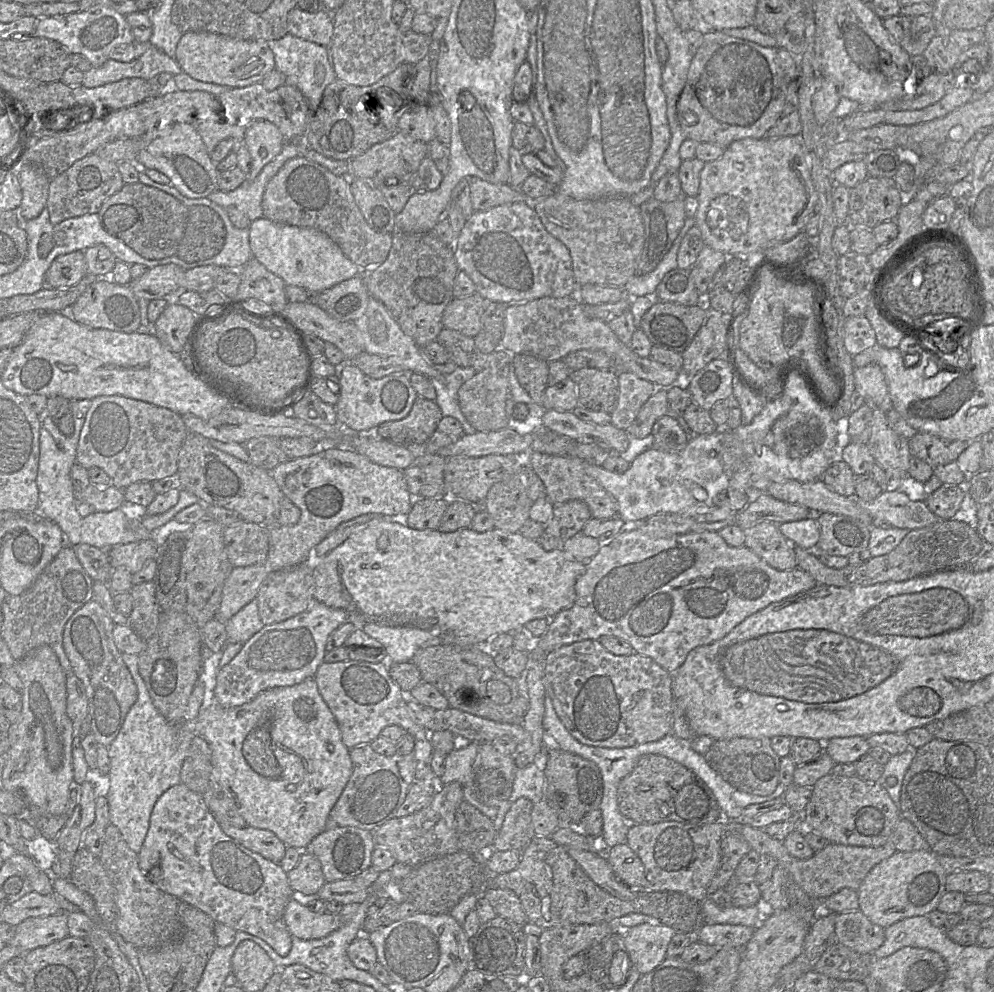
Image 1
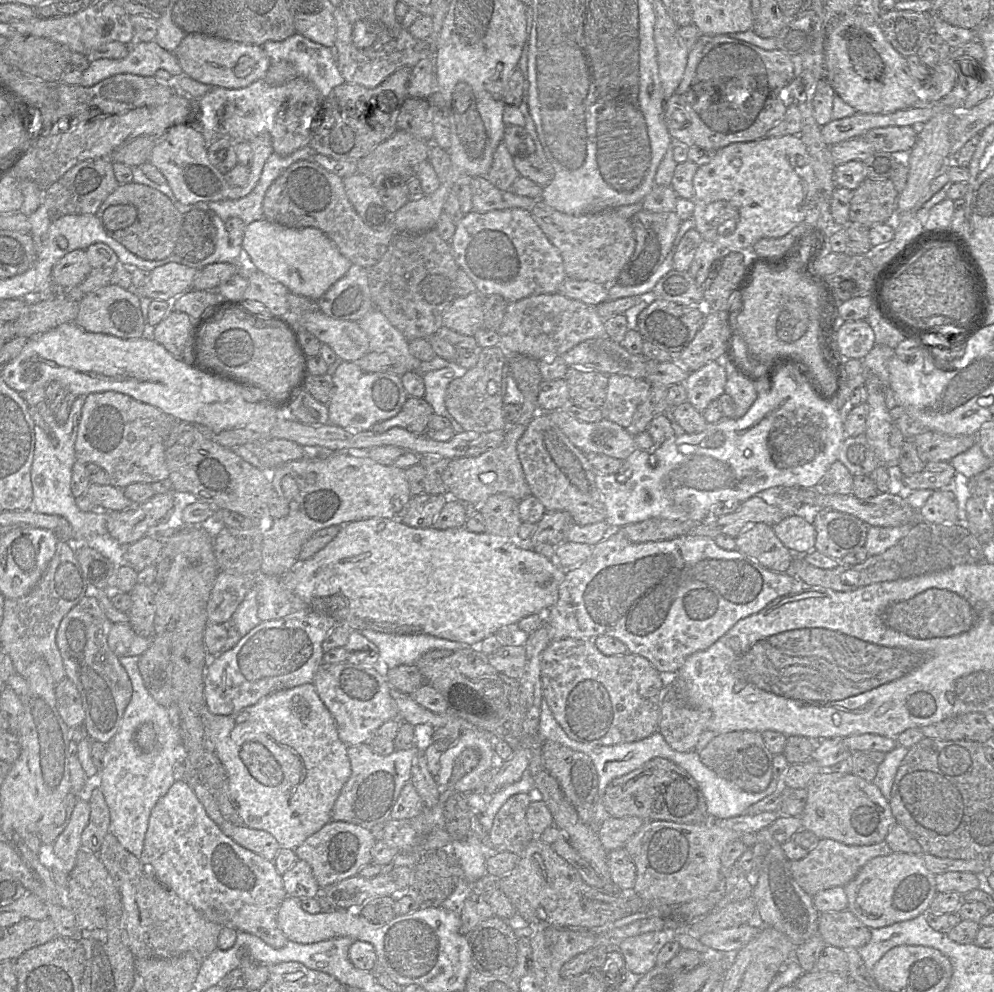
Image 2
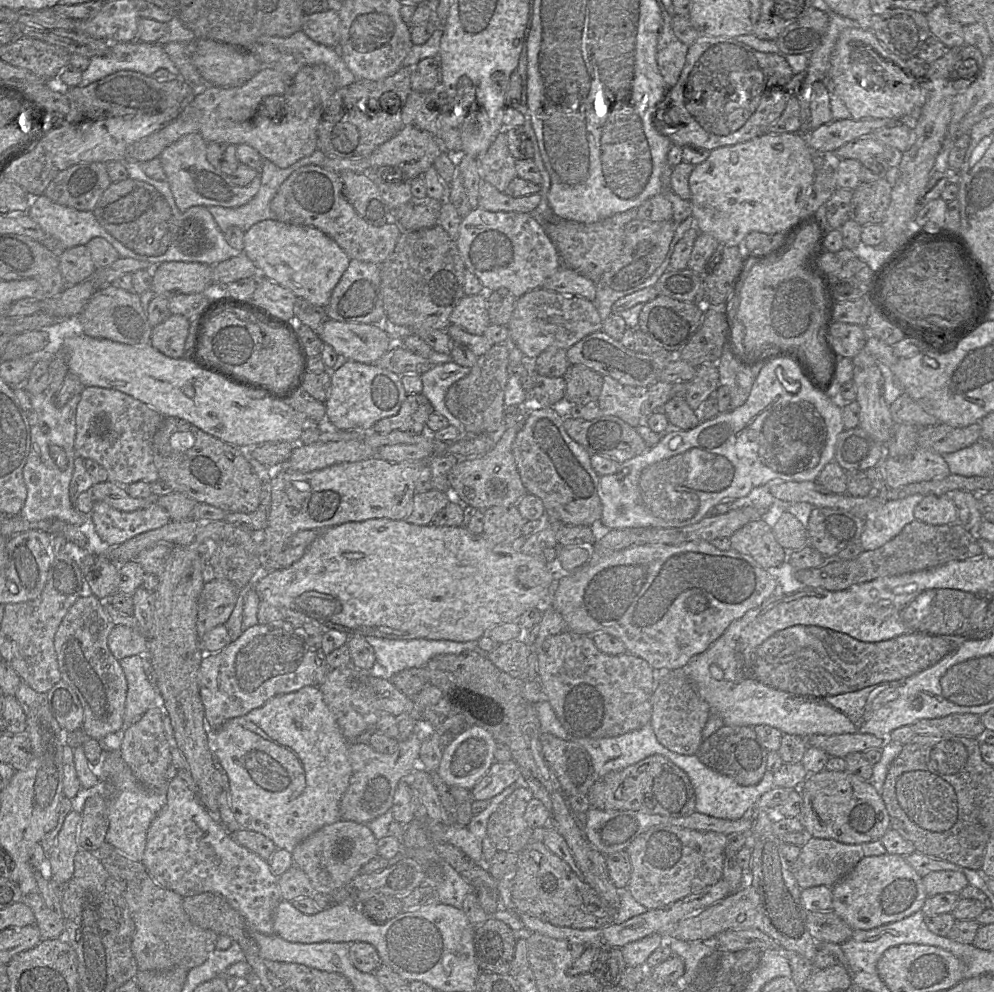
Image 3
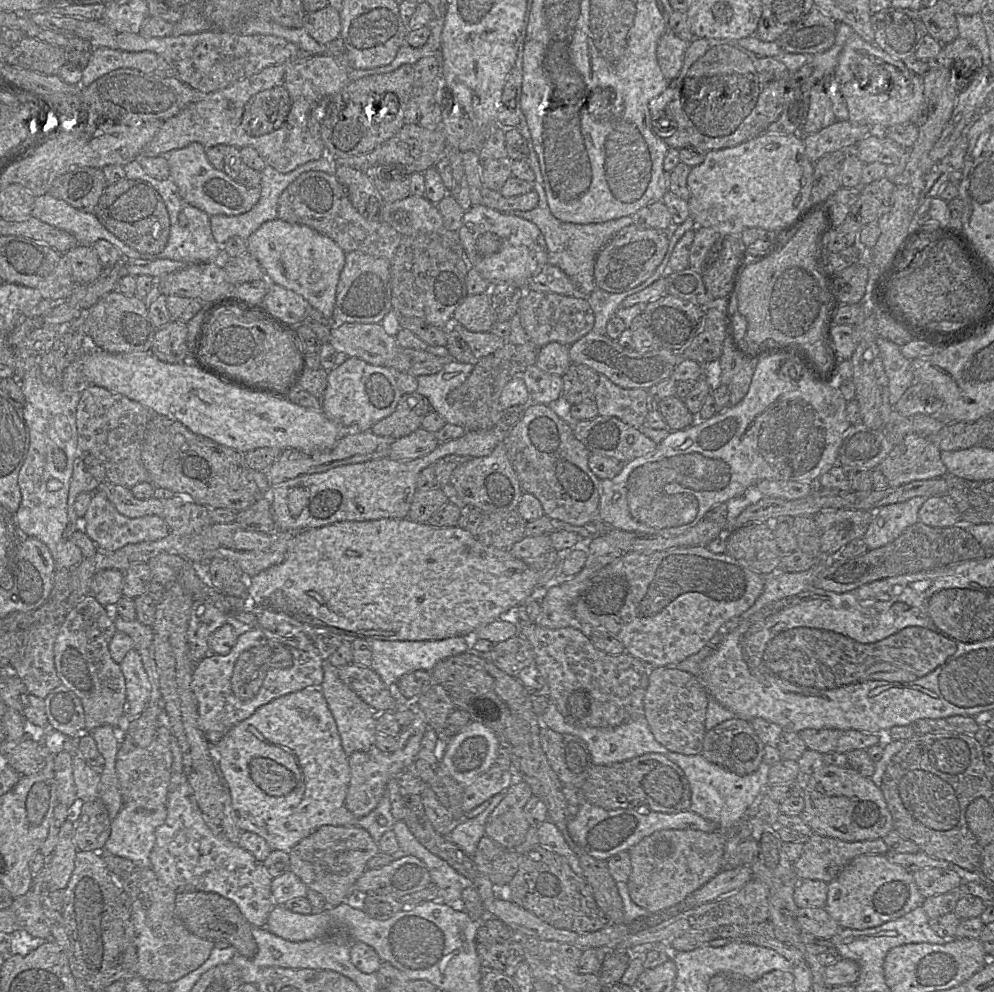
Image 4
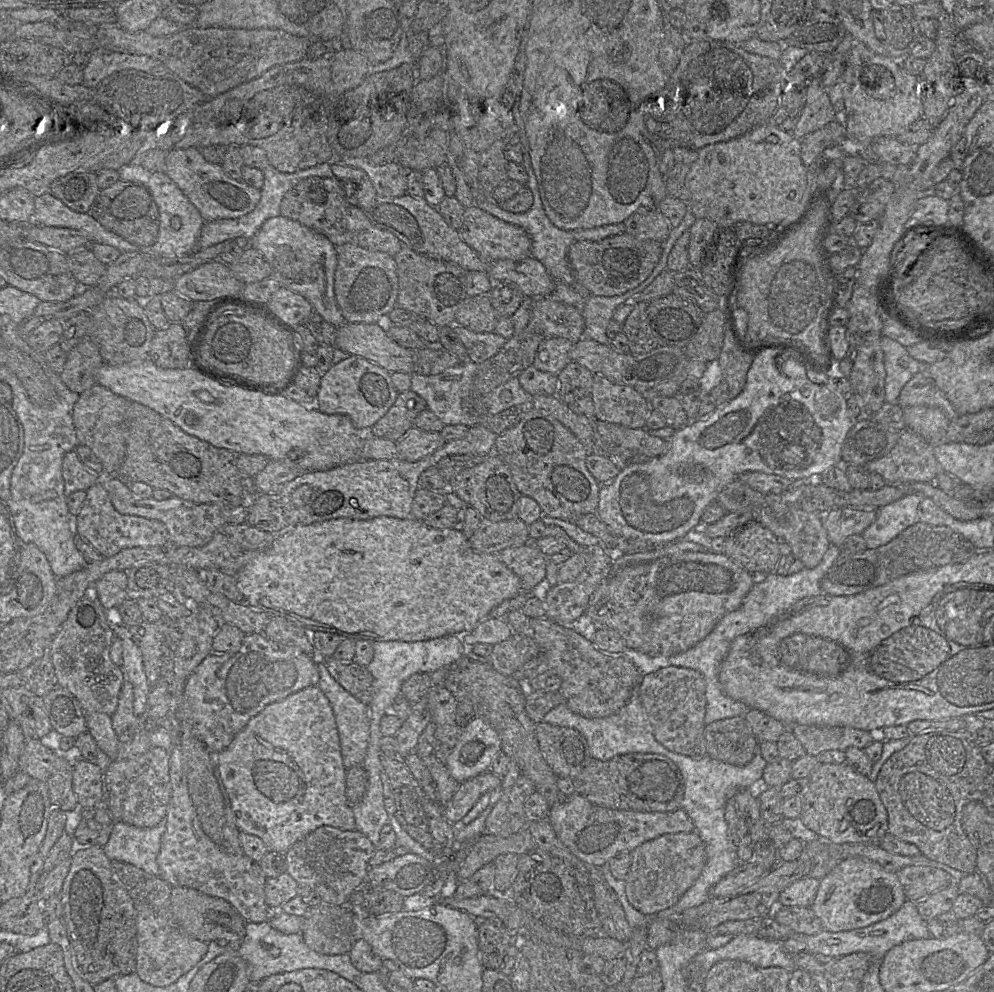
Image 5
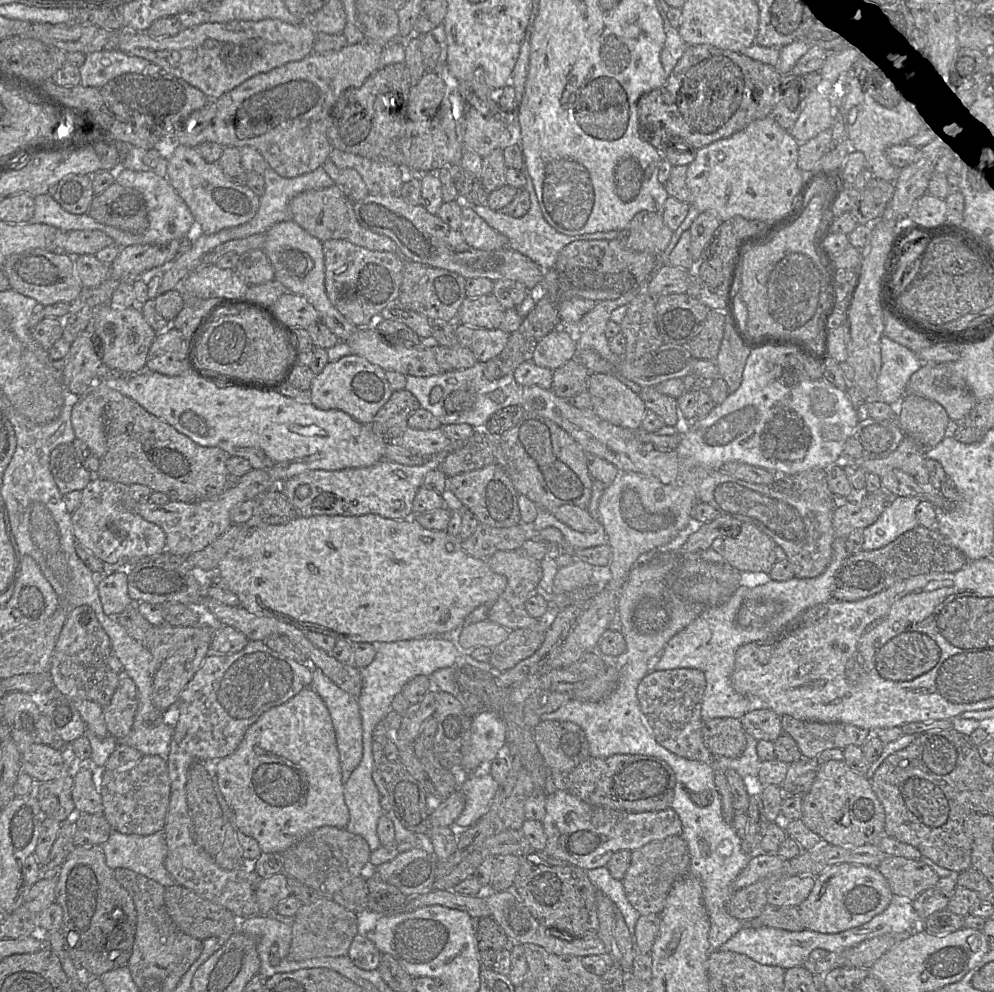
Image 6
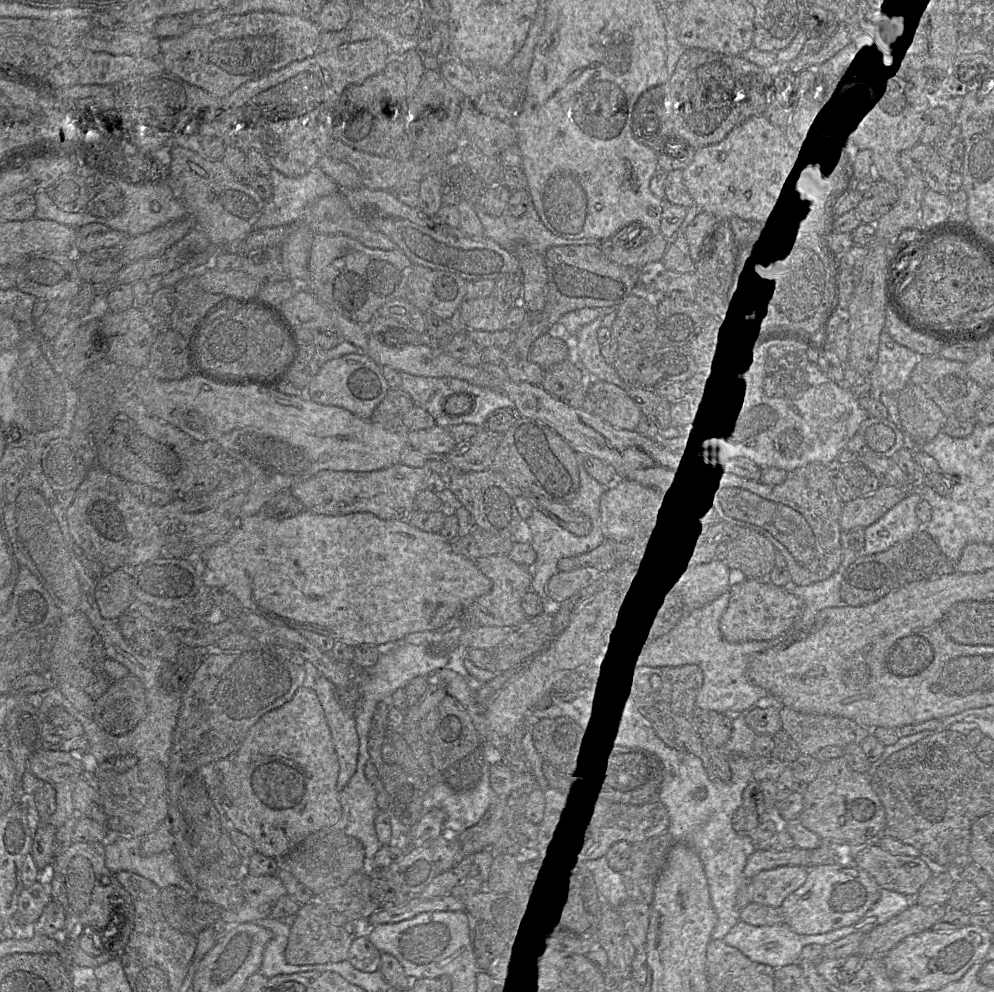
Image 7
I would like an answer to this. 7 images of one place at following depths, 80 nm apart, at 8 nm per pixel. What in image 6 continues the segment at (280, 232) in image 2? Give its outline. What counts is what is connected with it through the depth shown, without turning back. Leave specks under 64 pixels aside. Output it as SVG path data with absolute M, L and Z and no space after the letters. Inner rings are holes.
M291 219L274 224L264 233L264 236L261 249L274 269L274 279L279 281L286 291L303 296L313 305L320 320L338 337L339 341L347 341L358 327L347 320L327 297L322 242Z

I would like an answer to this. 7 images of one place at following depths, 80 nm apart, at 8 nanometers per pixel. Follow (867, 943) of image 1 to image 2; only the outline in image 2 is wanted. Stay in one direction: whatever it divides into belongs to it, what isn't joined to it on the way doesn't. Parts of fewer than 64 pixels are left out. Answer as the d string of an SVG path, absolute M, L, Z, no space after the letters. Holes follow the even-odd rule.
M848 910L820 913L818 934L826 945L841 949L857 949L871 940L871 929Z

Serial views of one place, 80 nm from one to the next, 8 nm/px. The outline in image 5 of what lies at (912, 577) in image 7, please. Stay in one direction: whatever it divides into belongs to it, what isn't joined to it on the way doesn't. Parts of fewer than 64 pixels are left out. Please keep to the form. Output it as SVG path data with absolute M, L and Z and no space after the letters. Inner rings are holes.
M919 521L885 545L853 555L841 555L822 578L820 587L822 593L832 596L855 595L914 572L963 563L977 552L969 540L950 527Z

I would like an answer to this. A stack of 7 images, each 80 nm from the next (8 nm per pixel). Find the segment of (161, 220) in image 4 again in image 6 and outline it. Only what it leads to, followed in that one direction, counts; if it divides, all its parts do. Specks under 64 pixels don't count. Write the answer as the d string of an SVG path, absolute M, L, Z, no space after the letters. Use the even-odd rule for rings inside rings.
M117 182L94 196L88 215L101 224L131 234L144 233L149 228L148 208L143 194Z

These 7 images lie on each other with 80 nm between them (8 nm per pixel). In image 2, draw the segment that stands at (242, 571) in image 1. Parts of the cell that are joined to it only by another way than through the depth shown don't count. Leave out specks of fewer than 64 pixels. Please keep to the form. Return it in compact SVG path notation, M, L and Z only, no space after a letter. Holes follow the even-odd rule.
M220 571L207 603L207 624L226 625L259 577L259 573L239 575Z

